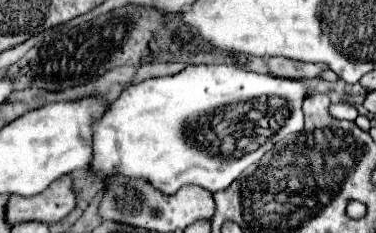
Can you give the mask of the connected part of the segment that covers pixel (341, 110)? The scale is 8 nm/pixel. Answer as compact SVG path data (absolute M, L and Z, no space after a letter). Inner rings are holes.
M331 105L331 115L335 115L337 119L347 119L347 121L355 121L357 117L357 109L353 105Z

